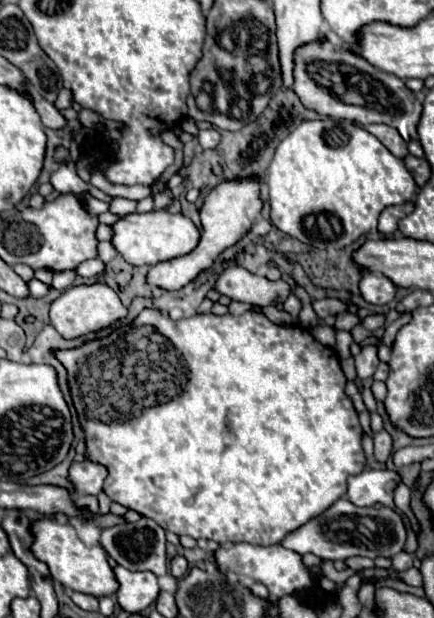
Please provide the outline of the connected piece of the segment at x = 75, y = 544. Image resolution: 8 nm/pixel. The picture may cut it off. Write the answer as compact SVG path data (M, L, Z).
M40 519L32 525L32 535L34 535L34 545L32 545L34 557L44 561L50 569L52 579L62 583L66 589L88 593L98 599L110 597L118 591L118 581L114 577L112 567L106 561L106 551L100 545L94 545L94 547L84 545L78 539L70 523L58 523L54 519Z

